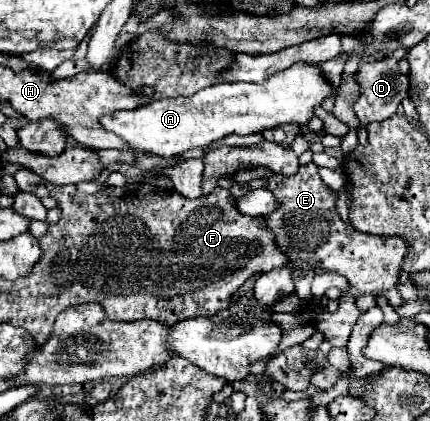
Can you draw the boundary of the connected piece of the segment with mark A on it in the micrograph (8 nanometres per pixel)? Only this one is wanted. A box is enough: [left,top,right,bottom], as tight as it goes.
[99,63,335,159]

